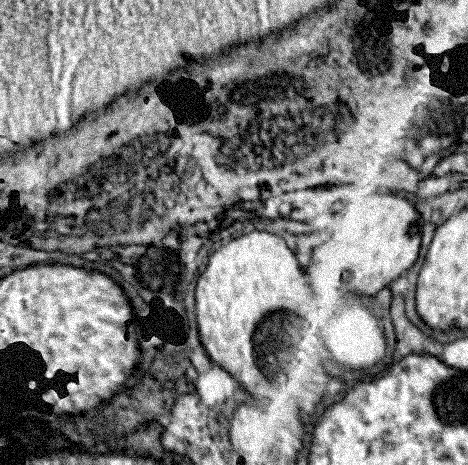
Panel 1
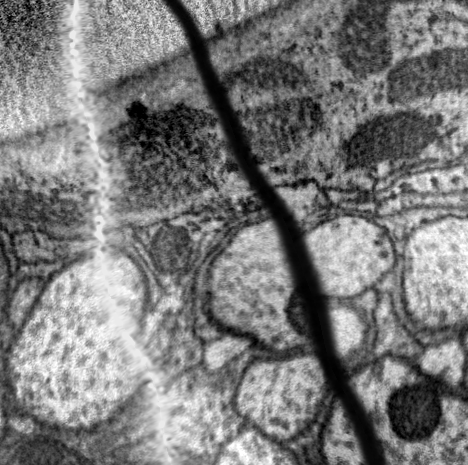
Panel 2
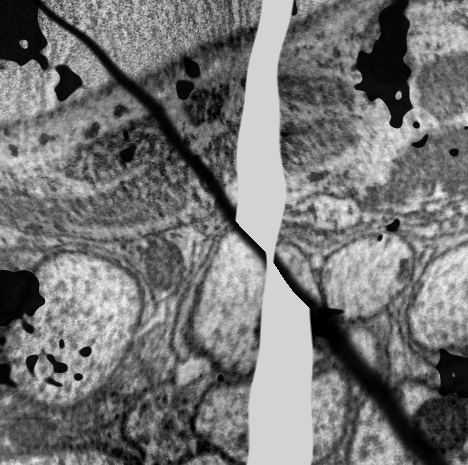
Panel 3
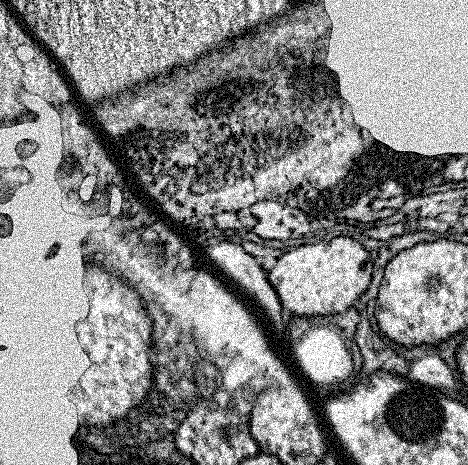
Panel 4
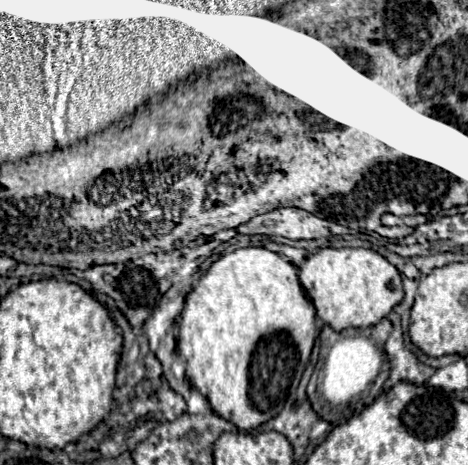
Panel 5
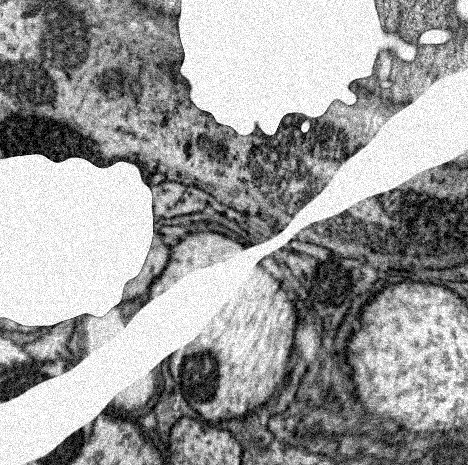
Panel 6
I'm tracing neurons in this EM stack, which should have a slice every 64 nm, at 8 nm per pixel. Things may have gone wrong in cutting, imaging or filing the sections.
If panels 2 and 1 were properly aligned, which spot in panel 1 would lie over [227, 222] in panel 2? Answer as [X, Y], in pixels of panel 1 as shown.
[205, 244]

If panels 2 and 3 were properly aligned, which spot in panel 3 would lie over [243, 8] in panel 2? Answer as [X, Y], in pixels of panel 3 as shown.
[237, 18]

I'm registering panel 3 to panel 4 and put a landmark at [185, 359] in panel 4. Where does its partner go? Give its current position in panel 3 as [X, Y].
[153, 350]

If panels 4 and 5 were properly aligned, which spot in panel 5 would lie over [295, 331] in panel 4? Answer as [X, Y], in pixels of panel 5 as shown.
[328, 339]

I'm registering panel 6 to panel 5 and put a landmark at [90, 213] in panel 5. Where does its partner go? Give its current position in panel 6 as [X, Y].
[371, 207]

